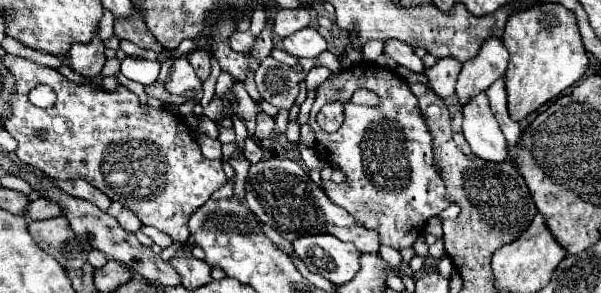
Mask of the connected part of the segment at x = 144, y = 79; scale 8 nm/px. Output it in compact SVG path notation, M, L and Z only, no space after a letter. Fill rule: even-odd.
M125 58L121 62L121 74L133 82L139 82L143 86L155 84L157 76L159 76L159 68L161 62L151 62L151 60L133 60L133 58Z

